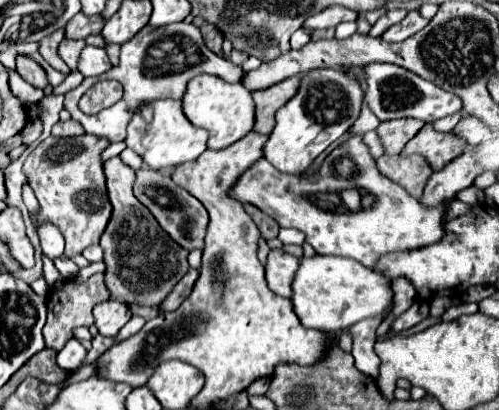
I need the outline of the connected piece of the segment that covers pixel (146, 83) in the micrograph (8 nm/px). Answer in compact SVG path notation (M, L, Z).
M184 21L168 25L168 27L160 27L160 29L146 25L134 39L130 39L128 43L122 45L118 67L112 67L106 73L106 77L122 83L124 97L118 103L114 103L112 107L108 107L96 115L86 115L78 109L78 99L80 99L80 93L84 93L98 79L84 79L82 85L78 85L76 89L66 93L64 109L70 111L72 119L76 119L86 129L86 133L108 139L110 143L124 141L126 127L130 123L130 115L134 115L134 111L138 111L138 107L142 103L150 103L154 99L182 99L182 95L186 93L186 83L192 77L202 75L202 73L212 73L228 83L240 83L240 79L242 79L242 69L238 65L234 65L232 61L228 61L224 57L214 55L204 45L202 33L196 25L184 23Z

